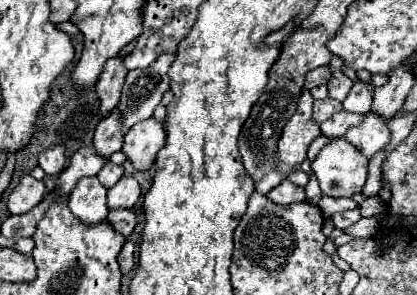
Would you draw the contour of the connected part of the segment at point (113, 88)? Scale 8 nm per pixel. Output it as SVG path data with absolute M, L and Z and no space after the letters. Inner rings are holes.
M111 58L107 66L103 66L103 74L97 80L97 94L101 98L103 118L111 112L111 108L119 104L119 96L121 96L121 88L127 72L129 70L123 66L121 58Z

